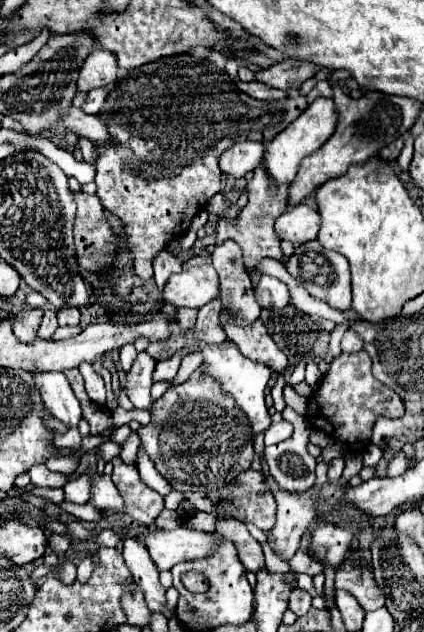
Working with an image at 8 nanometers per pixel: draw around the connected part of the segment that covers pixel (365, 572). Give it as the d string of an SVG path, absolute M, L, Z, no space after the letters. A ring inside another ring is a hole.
M351 548L347 552L347 558L343 560L335 576L335 588L353 594L363 610L377 610L385 606L383 590L379 590L379 586L375 584L373 572L369 568L369 550Z

